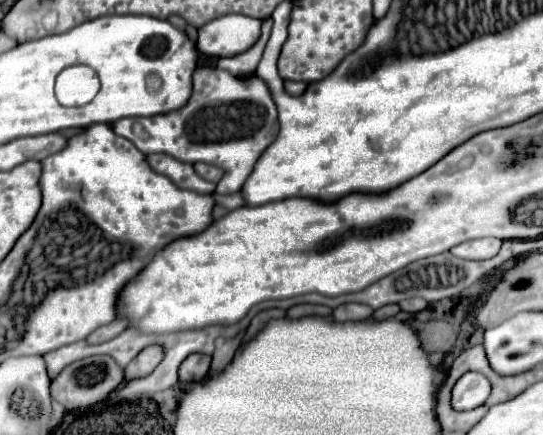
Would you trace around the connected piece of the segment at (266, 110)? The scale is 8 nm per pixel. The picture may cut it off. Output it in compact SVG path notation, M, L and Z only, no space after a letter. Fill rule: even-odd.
M219 67L195 69L193 93L185 107L157 117L117 119L117 123L113 123L113 131L133 141L133 145L145 155L167 153L185 163L201 161L221 167L225 175L219 181L217 193L237 193L241 189L253 171L257 157L277 137L277 129L277 105L271 97L269 85L259 75L235 77ZM135 121L143 125L143 129L149 133L149 139L139 139L133 133L131 125Z

